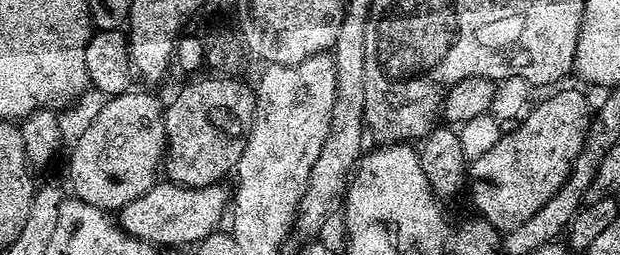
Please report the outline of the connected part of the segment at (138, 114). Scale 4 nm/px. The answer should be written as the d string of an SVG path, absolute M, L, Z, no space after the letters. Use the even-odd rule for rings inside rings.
M127 89L121 95L112 95L94 115L94 120L83 129L70 151L70 187L78 203L87 203L107 213L117 213L128 201L153 187L160 175L166 150L166 113L163 100L146 91Z

